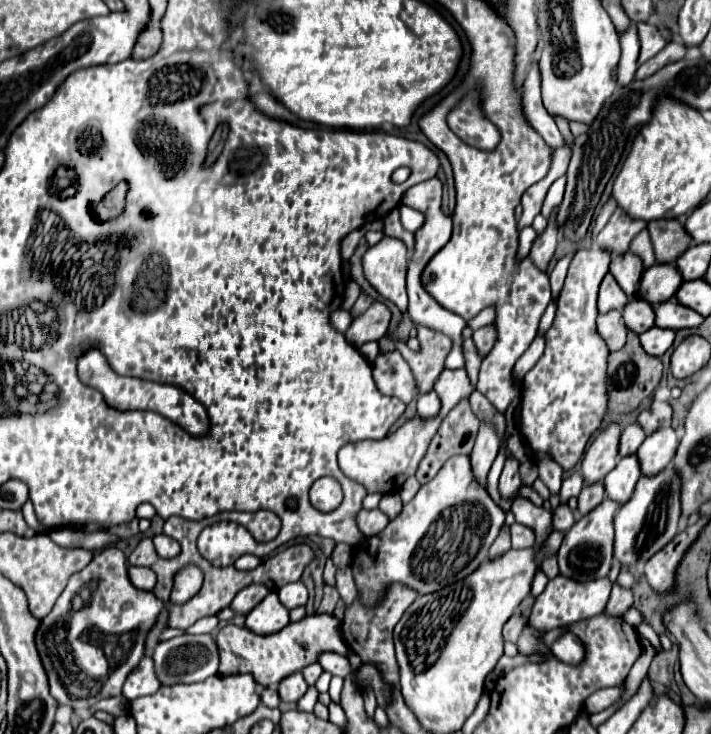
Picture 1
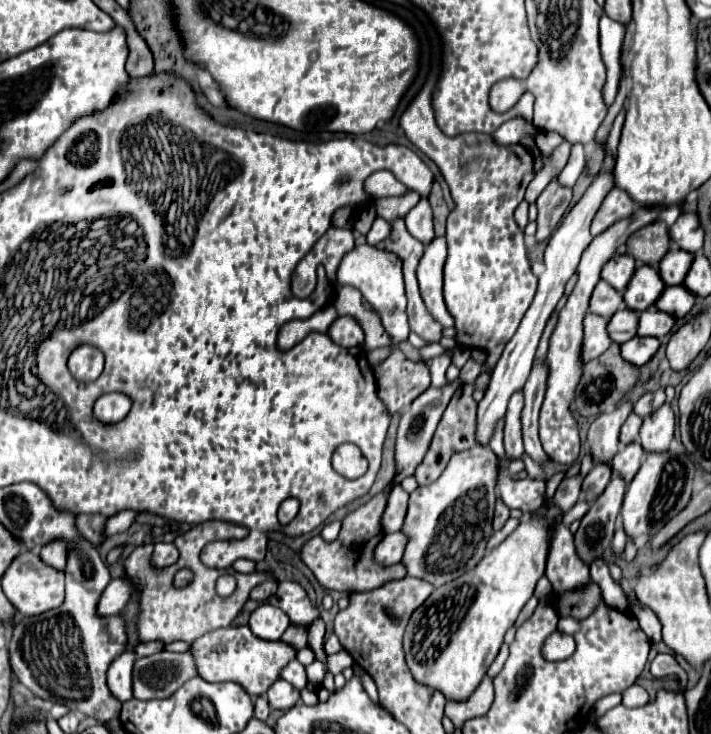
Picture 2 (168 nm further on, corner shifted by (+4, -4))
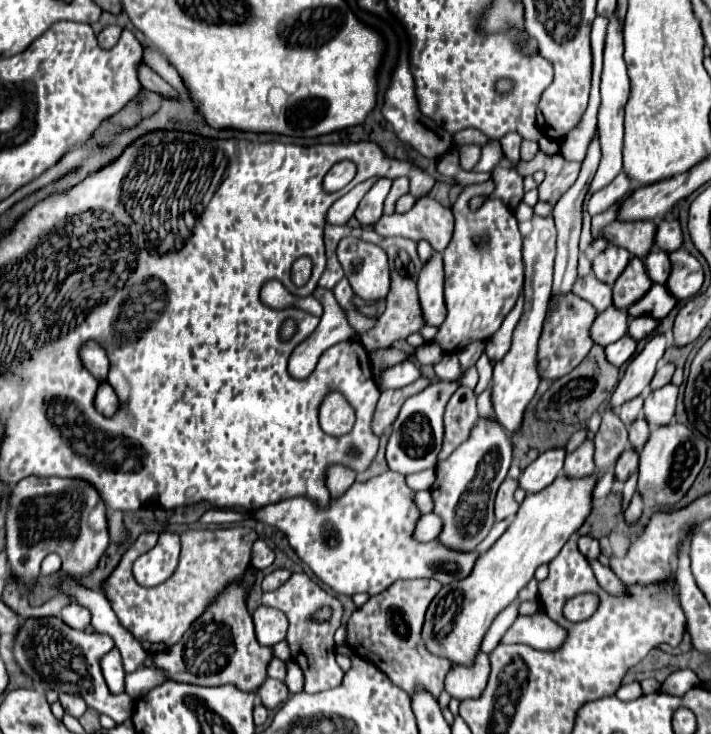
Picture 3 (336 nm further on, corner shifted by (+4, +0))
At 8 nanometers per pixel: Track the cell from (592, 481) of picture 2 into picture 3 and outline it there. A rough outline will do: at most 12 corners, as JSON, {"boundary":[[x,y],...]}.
{"boundary":[[605,410],[593,438],[597,472],[607,472],[627,448],[627,428]]}

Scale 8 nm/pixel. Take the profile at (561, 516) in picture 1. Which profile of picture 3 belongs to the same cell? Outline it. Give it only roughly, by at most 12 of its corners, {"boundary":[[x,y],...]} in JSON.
{"boundary":[[585,440],[567,454],[563,474],[585,478],[595,474],[593,442]]}

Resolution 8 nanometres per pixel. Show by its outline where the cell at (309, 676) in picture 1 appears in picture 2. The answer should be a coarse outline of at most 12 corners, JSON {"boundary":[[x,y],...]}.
{"boundary":[[291,660],[281,678],[301,690],[307,684],[305,666]]}

